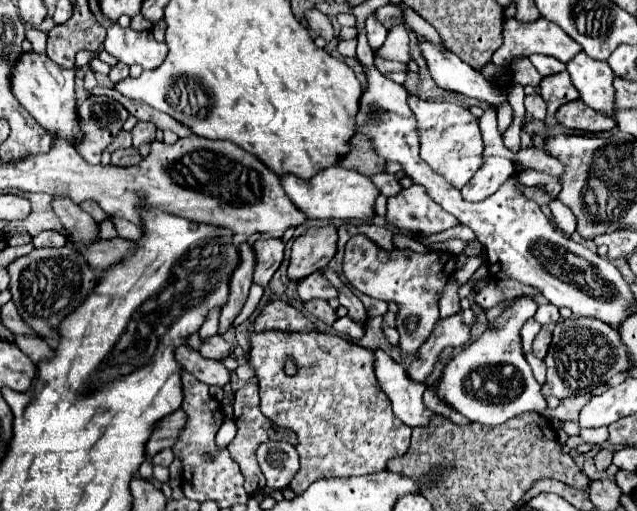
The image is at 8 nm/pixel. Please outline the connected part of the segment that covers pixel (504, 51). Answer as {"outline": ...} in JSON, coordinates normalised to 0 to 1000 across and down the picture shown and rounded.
{"outline":[[[796,37],[793,41],[793,53],[790,53],[790,88],[774,104],[774,123],[777,127],[799,127],[805,112],[815,112],[815,108],[837,108],[837,104],[849,104],[849,108],[862,108],[862,112],[871,112],[884,123],[893,123],[893,115],[900,115],[900,108],[906,108],[912,100],[912,88],[903,84],[878,49],[859,41],[859,37],[843,37],[837,45],[818,45],[818,41],[808,41],[808,37]]]}

